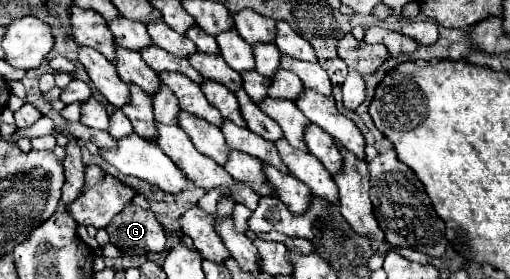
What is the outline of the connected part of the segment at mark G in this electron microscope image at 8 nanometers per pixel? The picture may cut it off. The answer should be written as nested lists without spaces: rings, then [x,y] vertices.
[[[128,204],[106,226],[110,242],[124,254],[140,256],[148,252],[162,252],[166,244],[164,230],[152,210],[144,210],[136,204]]]

